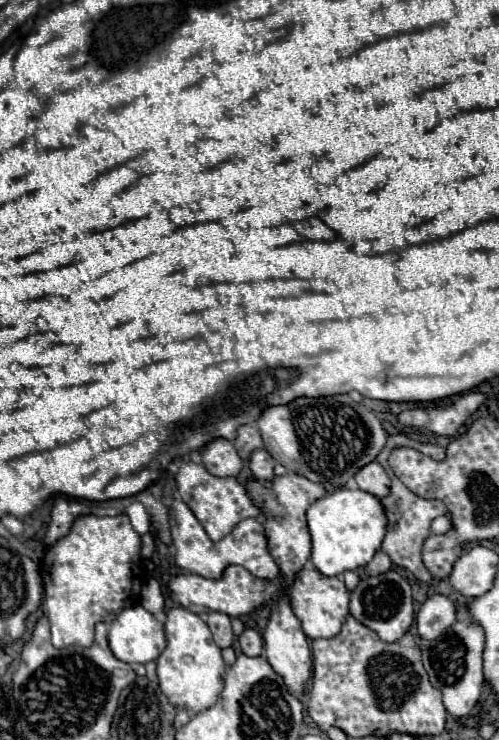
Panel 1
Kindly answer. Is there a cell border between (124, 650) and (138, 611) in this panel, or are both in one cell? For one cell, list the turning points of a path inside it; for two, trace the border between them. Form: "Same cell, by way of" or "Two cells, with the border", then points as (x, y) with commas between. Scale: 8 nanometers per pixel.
Same cell, by way of (117, 640), (128, 628)

